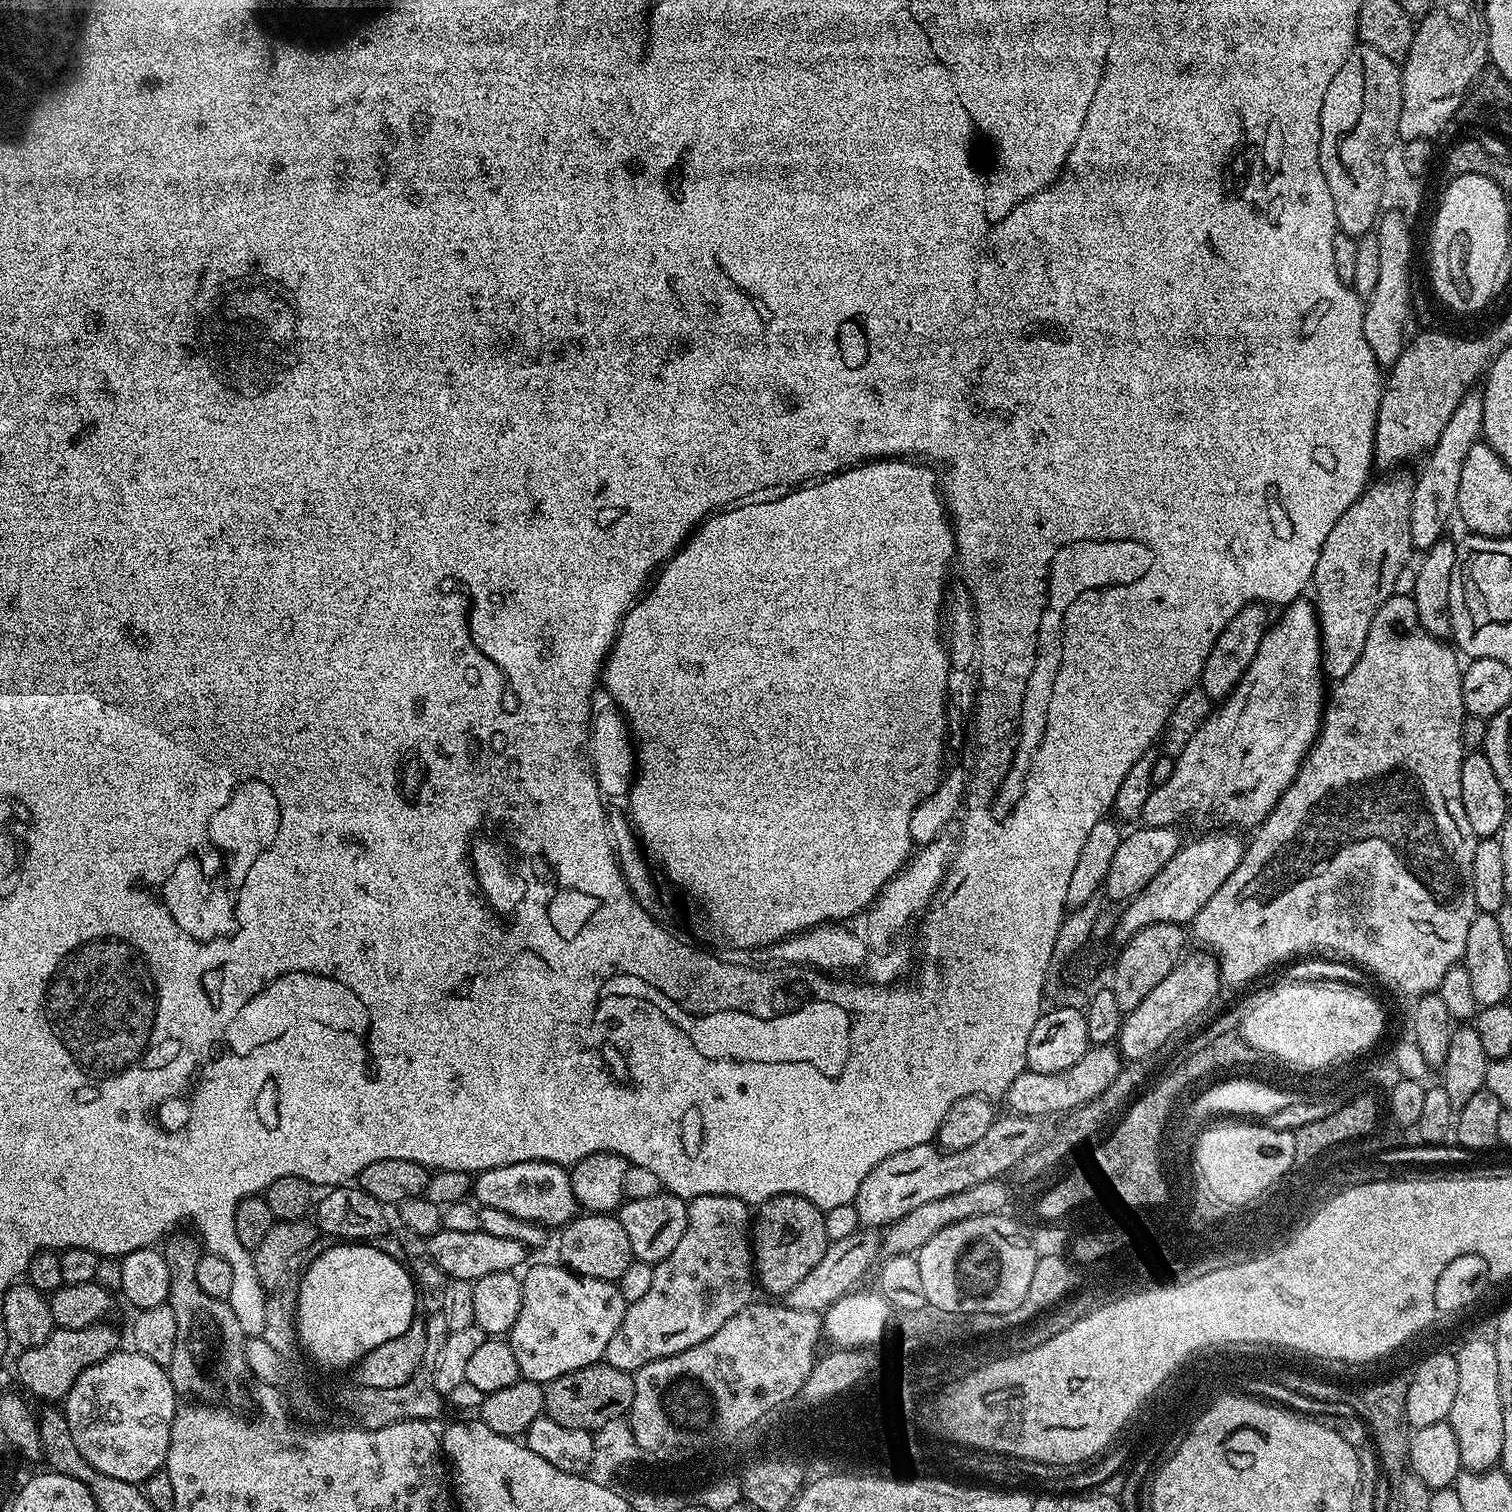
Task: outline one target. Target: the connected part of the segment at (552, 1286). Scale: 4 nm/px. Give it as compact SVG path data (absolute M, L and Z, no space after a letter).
M559 1263L536 1264L528 1273L523 1273L520 1281L522 1306L514 1326L506 1334L509 1346L514 1350L514 1359L518 1362L521 1377L535 1380L537 1384L547 1384L549 1380L574 1370L582 1370L591 1364L603 1361L606 1345L614 1338L614 1330L622 1326L625 1303L619 1287L611 1280L599 1280L589 1276L580 1276Z

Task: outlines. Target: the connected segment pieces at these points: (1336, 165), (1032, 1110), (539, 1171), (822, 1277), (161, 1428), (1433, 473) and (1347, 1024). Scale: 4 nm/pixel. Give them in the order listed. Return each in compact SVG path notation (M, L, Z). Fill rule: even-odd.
M1350 59L1350 62L1342 62L1338 74L1334 74L1334 79L1330 81L1330 87L1327 88L1326 94L1322 98L1320 165L1322 174L1326 178L1326 186L1330 186L1330 198L1334 198L1337 229L1359 238L1369 235L1373 231L1374 225L1381 215L1382 206L1374 206L1374 202L1372 204L1368 202L1368 196L1354 186L1354 182L1348 178L1348 174L1344 174L1344 168L1340 166L1340 162L1336 158L1336 138L1342 134L1342 130L1346 130L1346 126L1342 126L1342 124L1348 124L1354 120L1356 100L1360 100L1360 96L1354 96L1354 102L1350 104L1350 84L1360 84L1360 90L1362 90L1362 70L1360 70L1358 60Z
M1097 1044L1089 1047L1088 1052L1082 1054L1082 1058L1078 1058L1078 1062L1074 1062L1074 1066L1070 1066L1070 1070L1058 1070L1058 1074L1038 1074L1037 1072L1025 1070L1022 1074L1018 1074L1018 1078L1014 1078L1014 1082L1010 1082L1006 1097L1007 1111L1017 1116L1030 1116L1033 1118L1056 1116L1059 1112L1070 1114L1075 1109L1083 1106L1083 1104L1098 1098L1114 1081L1121 1067L1122 1057L1112 1044Z
M541 1160L514 1162L510 1166L498 1166L479 1173L471 1185L471 1195L480 1208L502 1210L514 1218L539 1224L548 1230L563 1229L578 1215L568 1172L561 1165Z
M859 1230L844 1236L841 1240L833 1239L829 1243L826 1254L822 1254L818 1266L798 1282L792 1290L782 1297L783 1303L794 1310L810 1310L811 1312L823 1313L838 1298L842 1298L847 1292L853 1291L856 1284L863 1278L864 1274L871 1268L876 1255L882 1252L882 1236L876 1230Z
M117 1350L102 1358L94 1366L82 1370L62 1401L62 1411L68 1425L72 1428L72 1437L82 1450L86 1462L110 1478L122 1478L122 1482L143 1485L155 1472L161 1471L170 1450L170 1426L178 1407L178 1397L168 1377L165 1365L146 1358L146 1354L135 1350Z
M1469 390L1458 402L1458 410L1450 414L1450 422L1439 435L1438 442L1425 459L1426 466L1418 472L1411 503L1411 540L1418 550L1432 548L1442 538L1448 518L1457 515L1458 482L1462 479L1462 465L1466 463L1466 454L1474 446L1484 430L1484 397L1479 391Z
M1314 981L1303 988L1290 988L1284 982L1274 987L1274 994L1263 1000L1252 1016L1248 1017L1245 1032L1256 1044L1256 1048L1265 1048L1267 1053L1275 1053L1275 1059L1281 1065L1293 1064L1296 1068L1331 1069L1331 1064L1339 1060L1348 1060L1359 1052L1364 1052L1384 1032L1384 1008L1364 988L1338 981Z

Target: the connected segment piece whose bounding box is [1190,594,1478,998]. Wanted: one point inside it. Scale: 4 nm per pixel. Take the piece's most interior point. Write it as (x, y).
(1368, 854)

